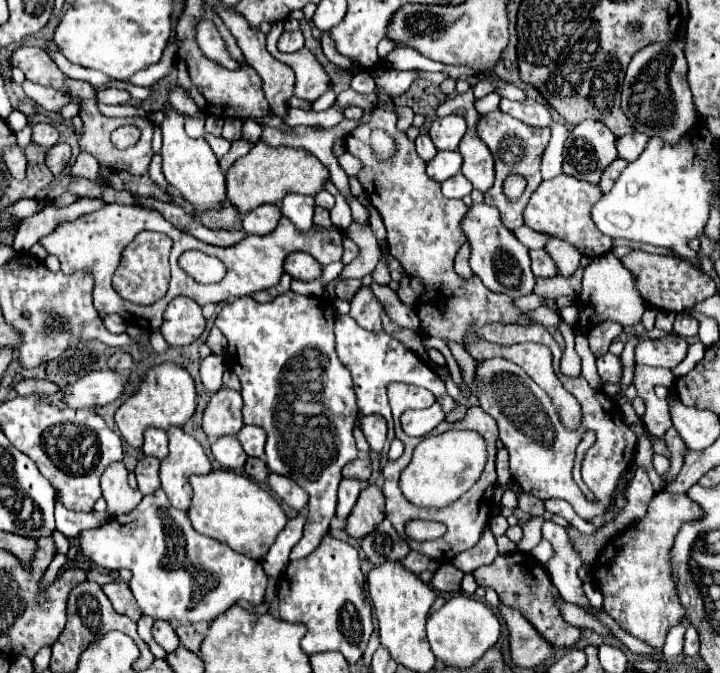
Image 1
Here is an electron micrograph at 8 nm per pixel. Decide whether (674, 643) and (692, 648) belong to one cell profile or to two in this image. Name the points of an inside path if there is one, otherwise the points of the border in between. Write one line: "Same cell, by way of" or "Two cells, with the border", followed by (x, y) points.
Two cells, with the border (682, 656), (684, 646), (684, 635), (686, 632), (686, 623)

